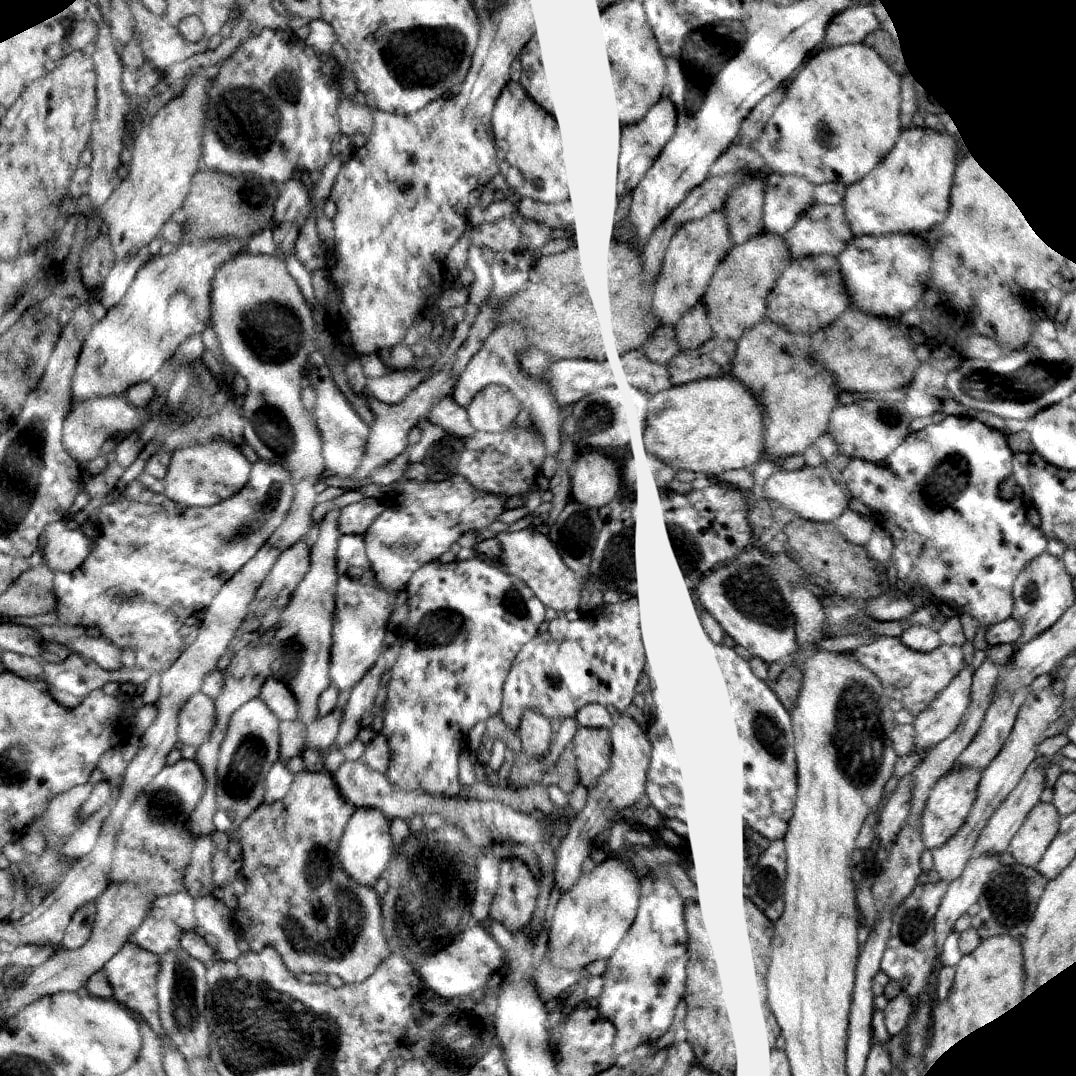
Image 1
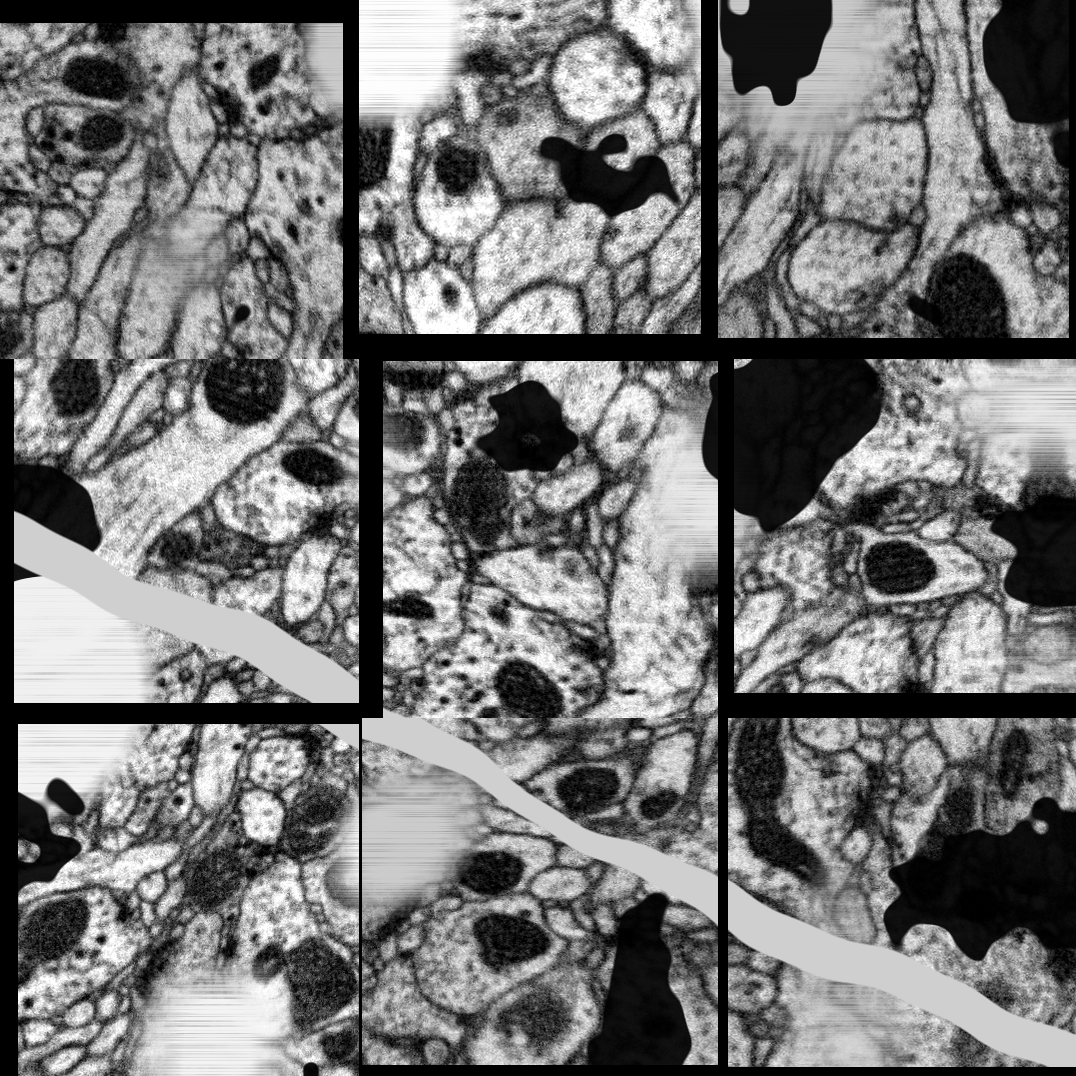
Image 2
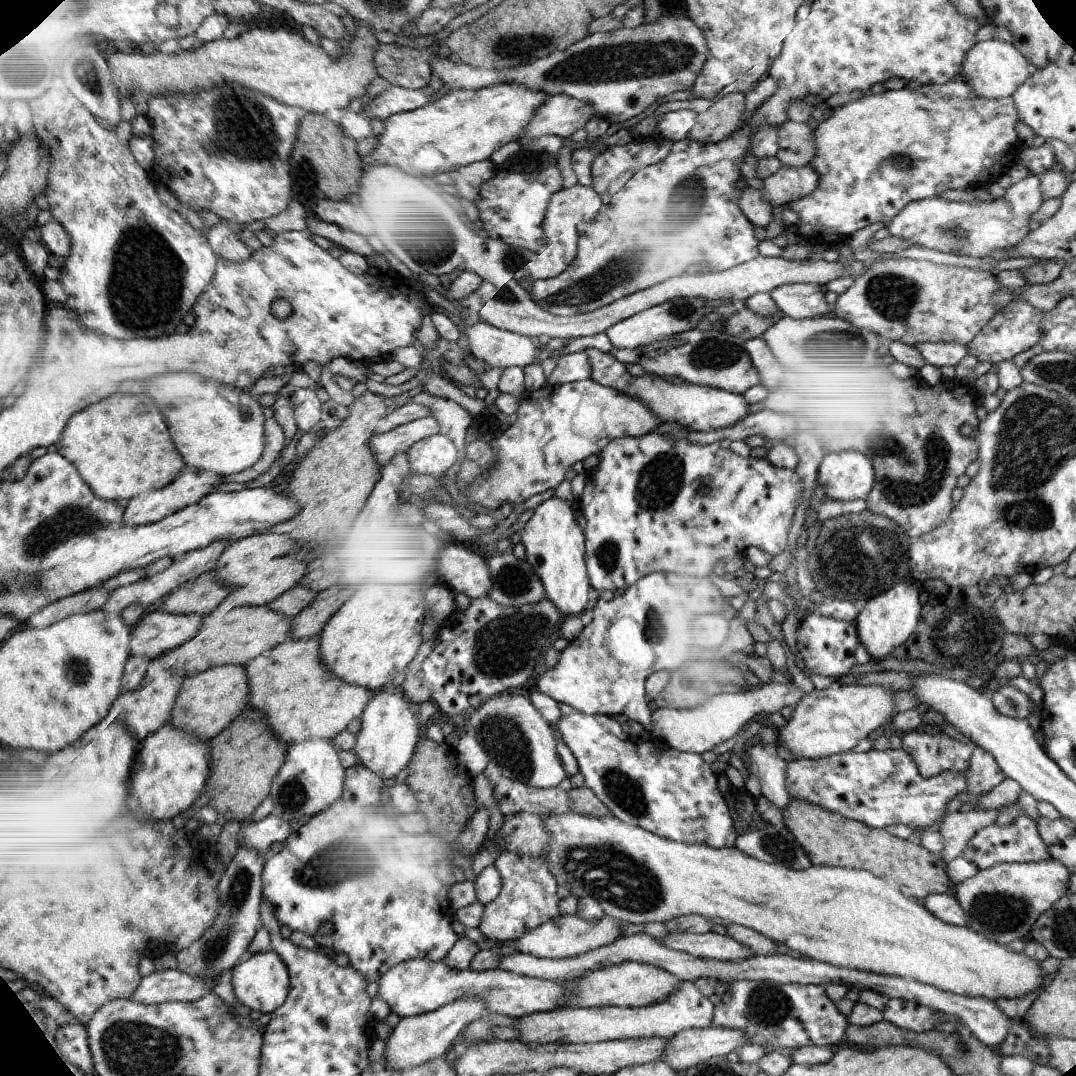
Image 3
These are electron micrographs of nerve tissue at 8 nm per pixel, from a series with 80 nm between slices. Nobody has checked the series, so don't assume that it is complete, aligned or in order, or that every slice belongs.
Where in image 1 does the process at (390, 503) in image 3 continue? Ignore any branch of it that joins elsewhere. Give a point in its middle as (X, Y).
(572, 383)

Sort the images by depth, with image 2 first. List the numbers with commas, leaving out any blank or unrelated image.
2, 3, 1

